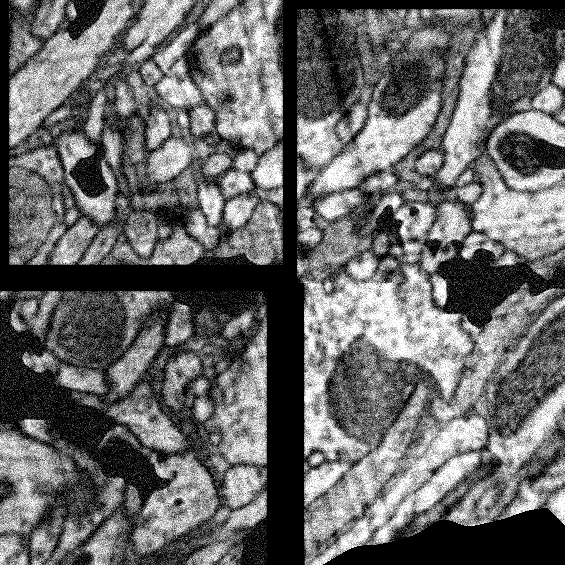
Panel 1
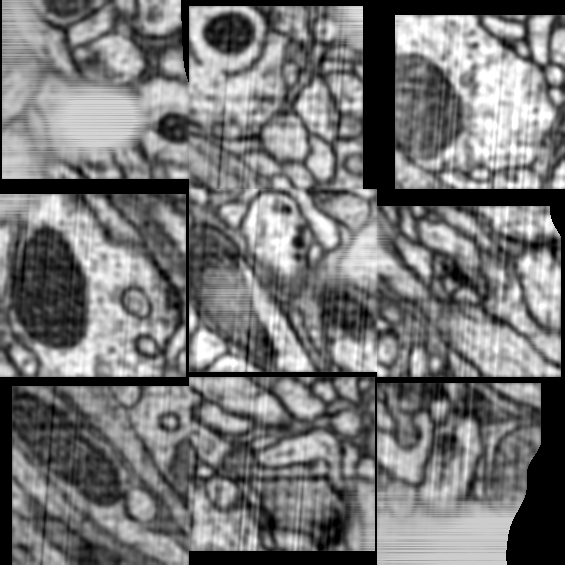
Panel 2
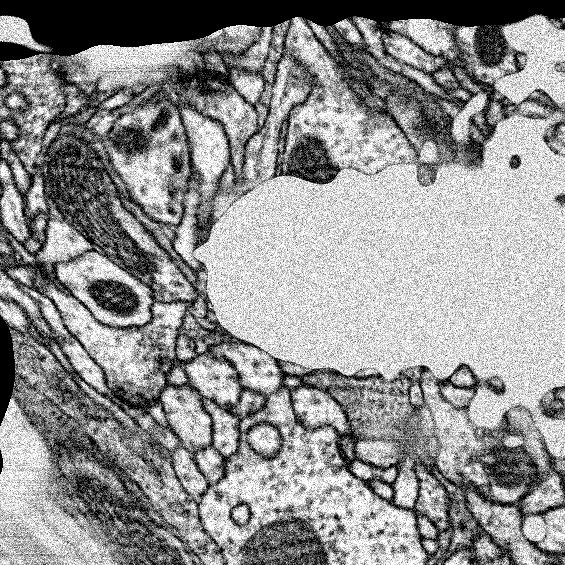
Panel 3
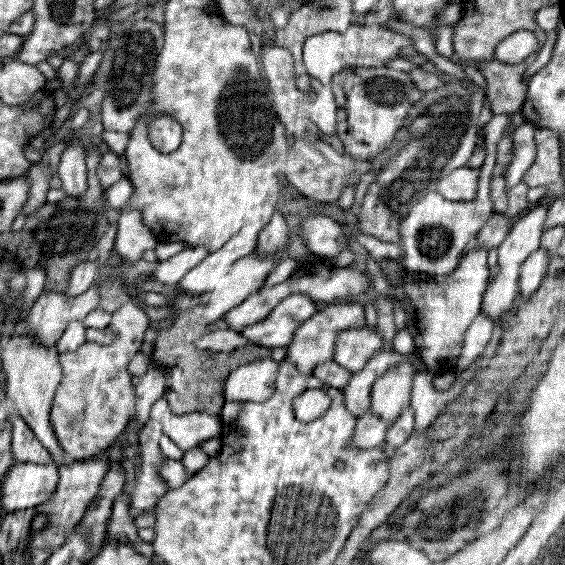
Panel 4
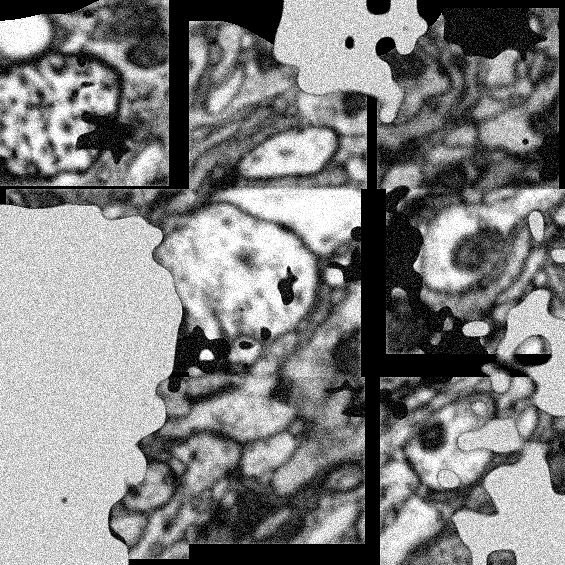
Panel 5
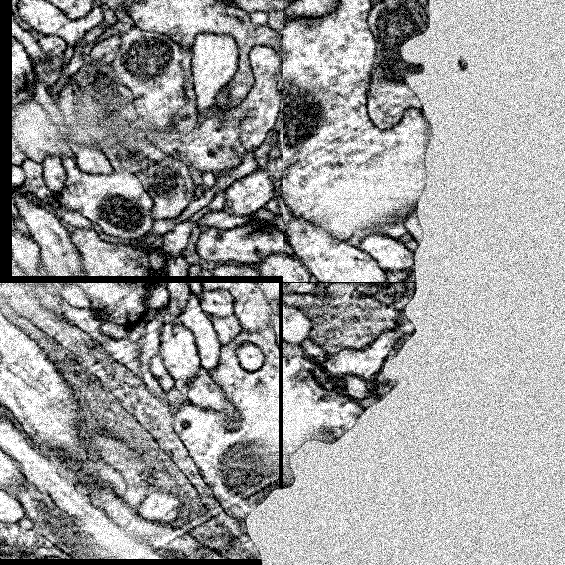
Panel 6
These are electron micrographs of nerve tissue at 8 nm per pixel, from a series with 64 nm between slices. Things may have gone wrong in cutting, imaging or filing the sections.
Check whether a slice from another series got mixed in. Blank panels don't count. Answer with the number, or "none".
5

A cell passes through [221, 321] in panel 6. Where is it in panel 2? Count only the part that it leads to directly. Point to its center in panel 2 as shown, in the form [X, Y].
[350, 127]

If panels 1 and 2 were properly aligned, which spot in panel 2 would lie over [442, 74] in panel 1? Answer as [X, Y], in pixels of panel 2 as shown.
[309, 305]

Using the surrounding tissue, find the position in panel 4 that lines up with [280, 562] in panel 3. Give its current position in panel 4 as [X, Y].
[300, 524]

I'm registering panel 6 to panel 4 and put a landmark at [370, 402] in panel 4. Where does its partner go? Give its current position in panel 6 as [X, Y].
[196, 350]

